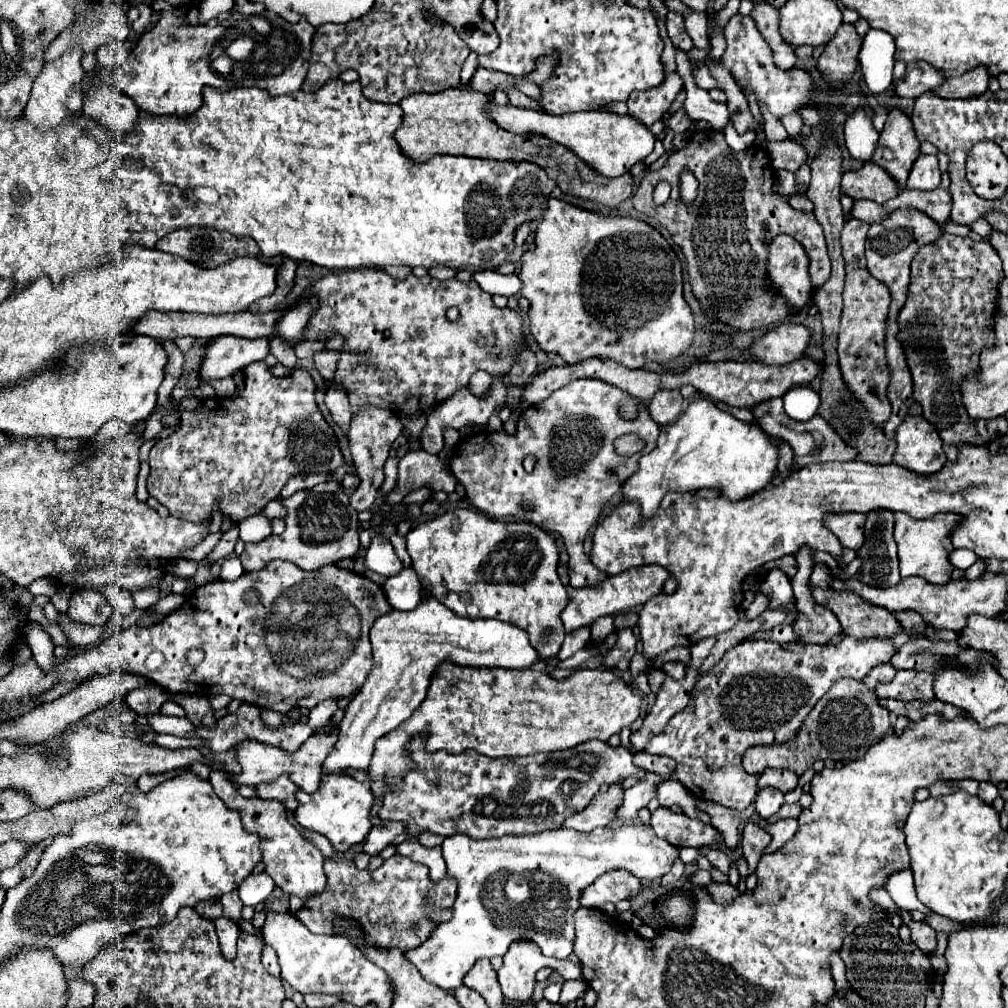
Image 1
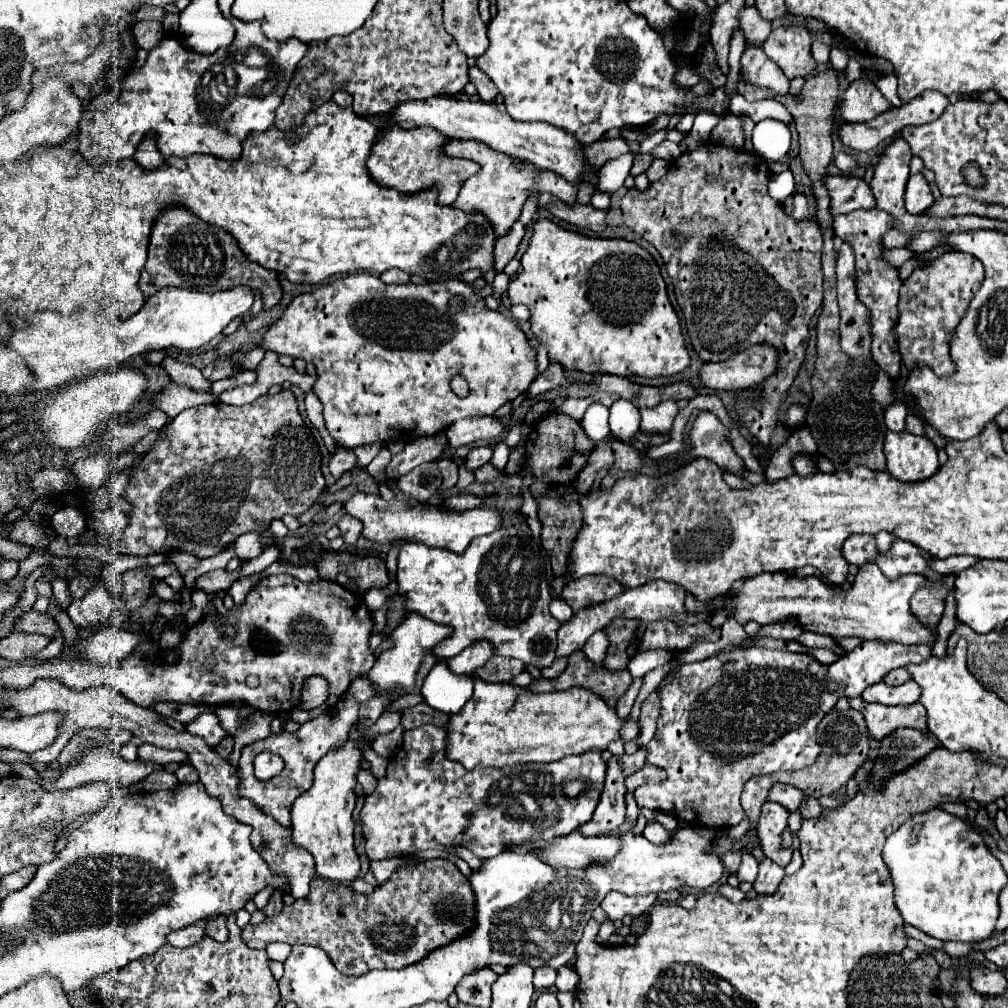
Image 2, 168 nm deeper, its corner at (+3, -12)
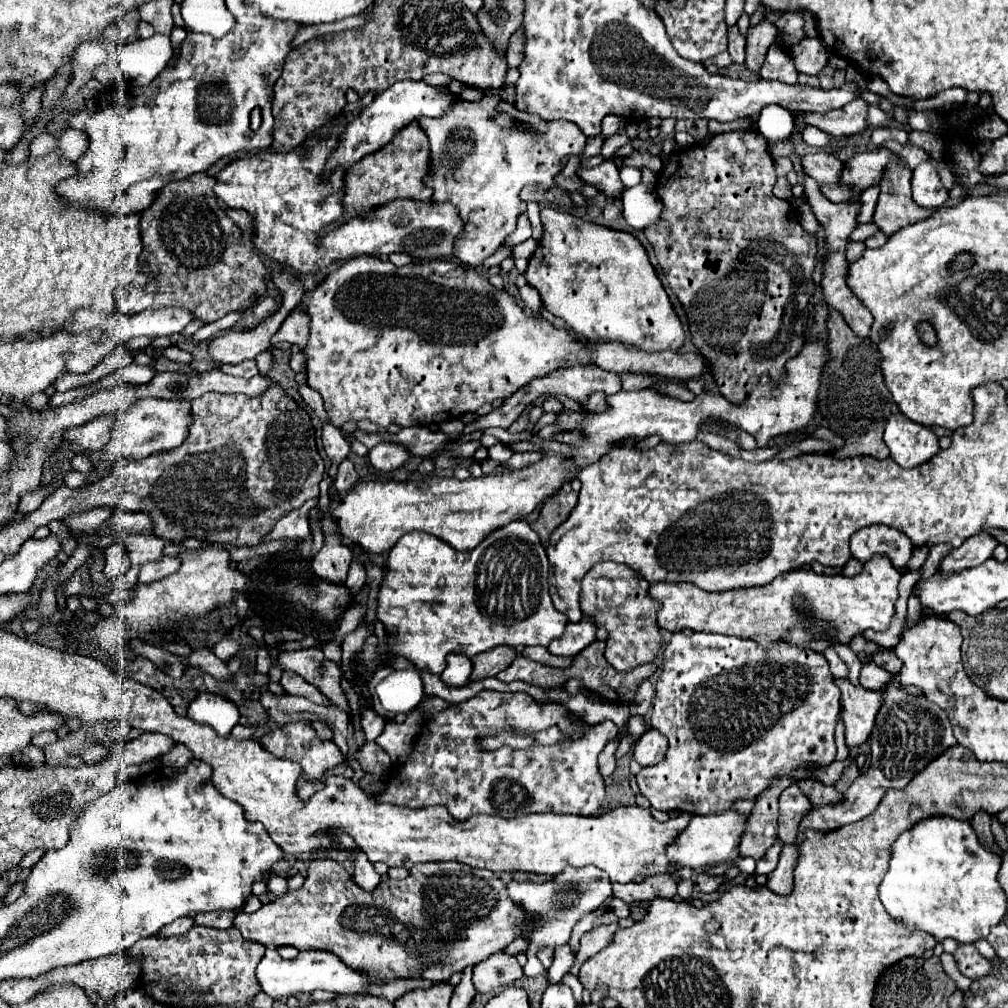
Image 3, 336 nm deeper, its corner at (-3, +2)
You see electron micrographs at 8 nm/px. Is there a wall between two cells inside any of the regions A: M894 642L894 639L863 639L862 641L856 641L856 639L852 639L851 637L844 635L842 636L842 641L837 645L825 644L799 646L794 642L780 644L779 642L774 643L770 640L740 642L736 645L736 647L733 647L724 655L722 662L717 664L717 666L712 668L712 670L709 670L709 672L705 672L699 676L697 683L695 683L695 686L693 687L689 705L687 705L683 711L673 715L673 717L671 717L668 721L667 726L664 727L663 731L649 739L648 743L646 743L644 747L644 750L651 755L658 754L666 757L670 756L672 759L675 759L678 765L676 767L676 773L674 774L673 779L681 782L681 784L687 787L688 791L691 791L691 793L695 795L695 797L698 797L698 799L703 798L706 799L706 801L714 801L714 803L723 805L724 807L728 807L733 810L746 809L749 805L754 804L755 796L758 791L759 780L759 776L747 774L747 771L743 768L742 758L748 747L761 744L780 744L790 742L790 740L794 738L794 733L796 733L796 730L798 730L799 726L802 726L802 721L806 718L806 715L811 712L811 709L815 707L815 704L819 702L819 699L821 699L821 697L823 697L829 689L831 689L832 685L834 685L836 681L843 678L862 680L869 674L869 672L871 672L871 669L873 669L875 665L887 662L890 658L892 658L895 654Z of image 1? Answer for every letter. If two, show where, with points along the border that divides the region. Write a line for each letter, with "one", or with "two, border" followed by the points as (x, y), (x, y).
A: one

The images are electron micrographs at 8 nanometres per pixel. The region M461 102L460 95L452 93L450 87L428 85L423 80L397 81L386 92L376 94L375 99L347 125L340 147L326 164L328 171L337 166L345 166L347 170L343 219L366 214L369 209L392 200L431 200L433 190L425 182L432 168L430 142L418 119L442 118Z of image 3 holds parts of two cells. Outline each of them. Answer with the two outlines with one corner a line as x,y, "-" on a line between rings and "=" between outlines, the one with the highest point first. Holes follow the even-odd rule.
397,81
397,84
386,89
386,92
376,94
375,99
361,109
359,115
347,125
341,136
340,147
330,156
326,164
328,171
337,169
337,166
352,167
366,155
375,153
388,144
396,133
405,129
411,121
420,117
442,118
445,113
457,108
461,104
460,95
452,93
450,87
428,85
426,81
=
418,120
411,121
406,125
405,129
396,133
388,144
384,145
382,149
378,149
375,153
370,153
354,163
352,167
347,168
346,183
344,190
344,204
345,215
343,219
353,217
356,214
366,214
369,209
376,208
379,205
385,205
392,200
412,199
412,200
431,200
433,190
426,185
425,179
430,176
430,169
432,168
430,142
424,129
419,125

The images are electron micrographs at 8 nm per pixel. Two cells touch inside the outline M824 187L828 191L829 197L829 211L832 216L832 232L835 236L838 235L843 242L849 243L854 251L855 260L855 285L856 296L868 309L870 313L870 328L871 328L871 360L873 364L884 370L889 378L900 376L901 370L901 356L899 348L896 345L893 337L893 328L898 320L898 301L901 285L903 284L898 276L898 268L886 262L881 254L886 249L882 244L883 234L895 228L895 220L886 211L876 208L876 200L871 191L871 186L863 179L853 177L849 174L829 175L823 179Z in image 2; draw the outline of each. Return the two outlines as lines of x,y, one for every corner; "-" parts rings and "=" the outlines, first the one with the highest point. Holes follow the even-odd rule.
849,174
829,175
823,179
828,191
829,211
835,216
851,213
852,211
876,208
876,200
871,186
863,179
=
870,208
868,210
859,209
852,211
847,214
840,214
840,216
832,216
832,232
835,236
838,235
843,242
849,243
852,246
852,251
854,251
855,260
855,285
856,285
856,296
863,303
863,305
868,309
870,313
870,328
871,328
871,360
873,364
884,370
889,378
900,376
901,370
901,356
899,348
896,345
893,337
893,328
897,324
898,320
898,301
901,285
903,284
898,276
898,268
886,262
881,254
886,249
882,244
883,234
889,230
895,228
895,220
886,211
882,211
877,208

